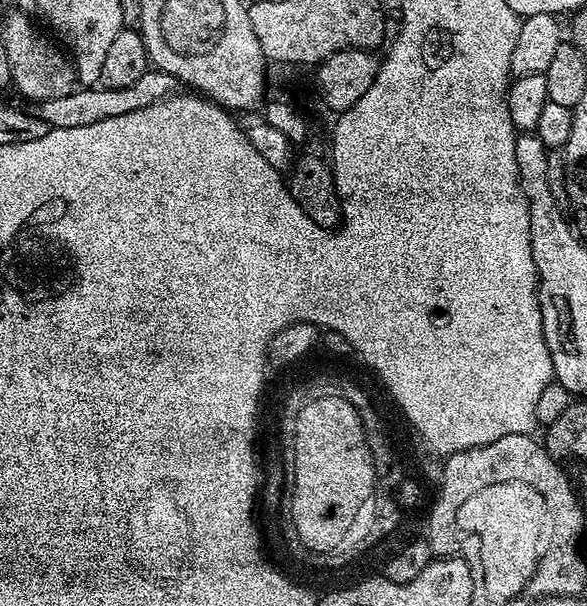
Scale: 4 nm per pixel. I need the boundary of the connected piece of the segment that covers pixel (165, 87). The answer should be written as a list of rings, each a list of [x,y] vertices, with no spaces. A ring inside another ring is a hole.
[[[148,70],[140,74],[132,86],[124,86],[124,90],[112,90],[101,86],[78,86],[74,91],[62,95],[61,98],[39,100],[32,111],[48,125],[49,128],[71,128],[72,126],[92,126],[92,122],[104,122],[104,118],[120,118],[120,114],[132,114],[132,110],[144,110],[144,106],[152,106],[165,100],[179,91],[180,81],[167,72]]]

